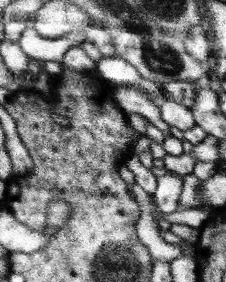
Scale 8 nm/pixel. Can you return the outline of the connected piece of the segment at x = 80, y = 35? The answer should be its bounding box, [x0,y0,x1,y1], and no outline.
[18,28,85,62]

